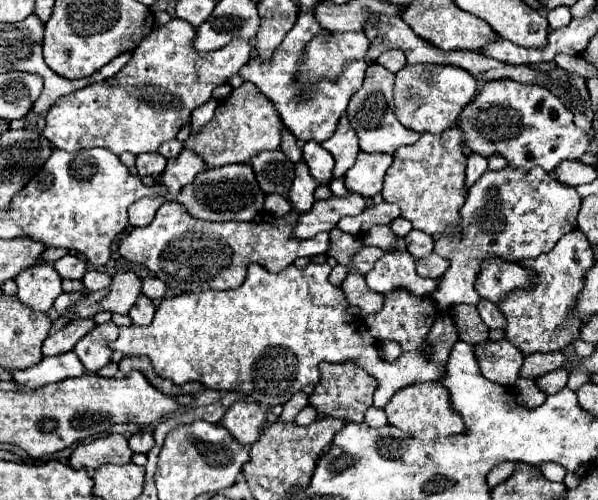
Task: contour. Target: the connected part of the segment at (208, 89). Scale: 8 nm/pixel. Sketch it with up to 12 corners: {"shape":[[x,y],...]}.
{"shape":[[182,19],[110,79],[60,97],[42,135],[68,153],[158,151],[252,57],[198,53]]}

